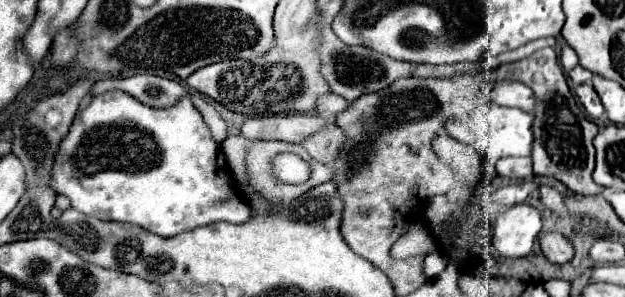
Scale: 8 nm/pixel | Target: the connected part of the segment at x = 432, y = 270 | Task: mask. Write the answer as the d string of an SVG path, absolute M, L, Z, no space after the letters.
M432 252L432 254L426 256L426 260L424 260L424 274L426 274L428 278L438 276L444 268L446 268L446 260L444 260L444 256L440 256L438 252Z

